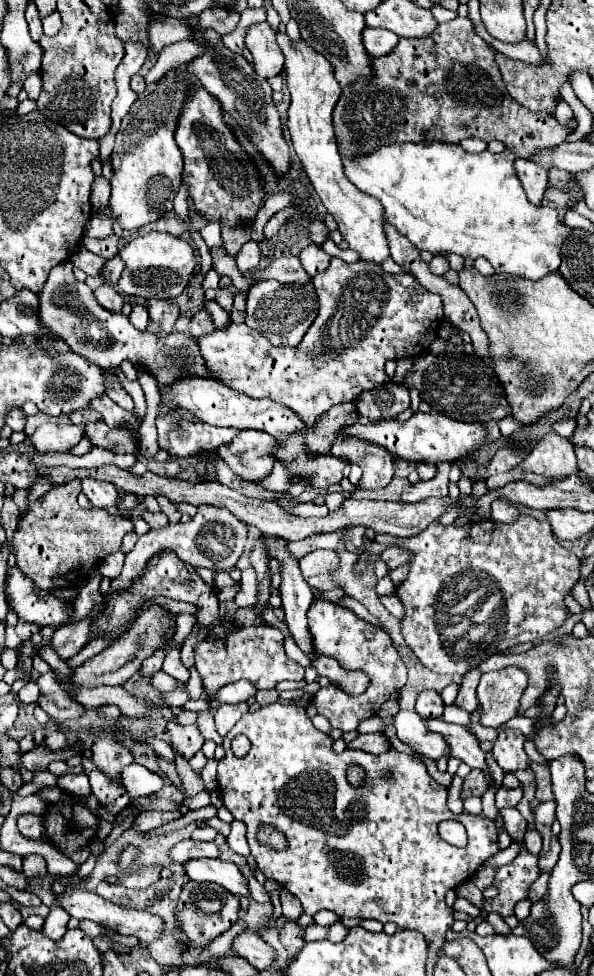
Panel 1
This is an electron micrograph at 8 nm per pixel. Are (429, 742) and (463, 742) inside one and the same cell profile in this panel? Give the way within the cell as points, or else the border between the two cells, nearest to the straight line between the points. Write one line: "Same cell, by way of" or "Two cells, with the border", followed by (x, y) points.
Two cells, with the border (424, 720), (429, 731), (443, 737), (445, 743), (449, 746), (450, 756)

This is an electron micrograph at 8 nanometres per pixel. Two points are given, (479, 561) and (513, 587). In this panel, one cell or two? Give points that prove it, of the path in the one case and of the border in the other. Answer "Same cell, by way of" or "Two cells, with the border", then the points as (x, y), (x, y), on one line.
Same cell, by way of (496, 572)

